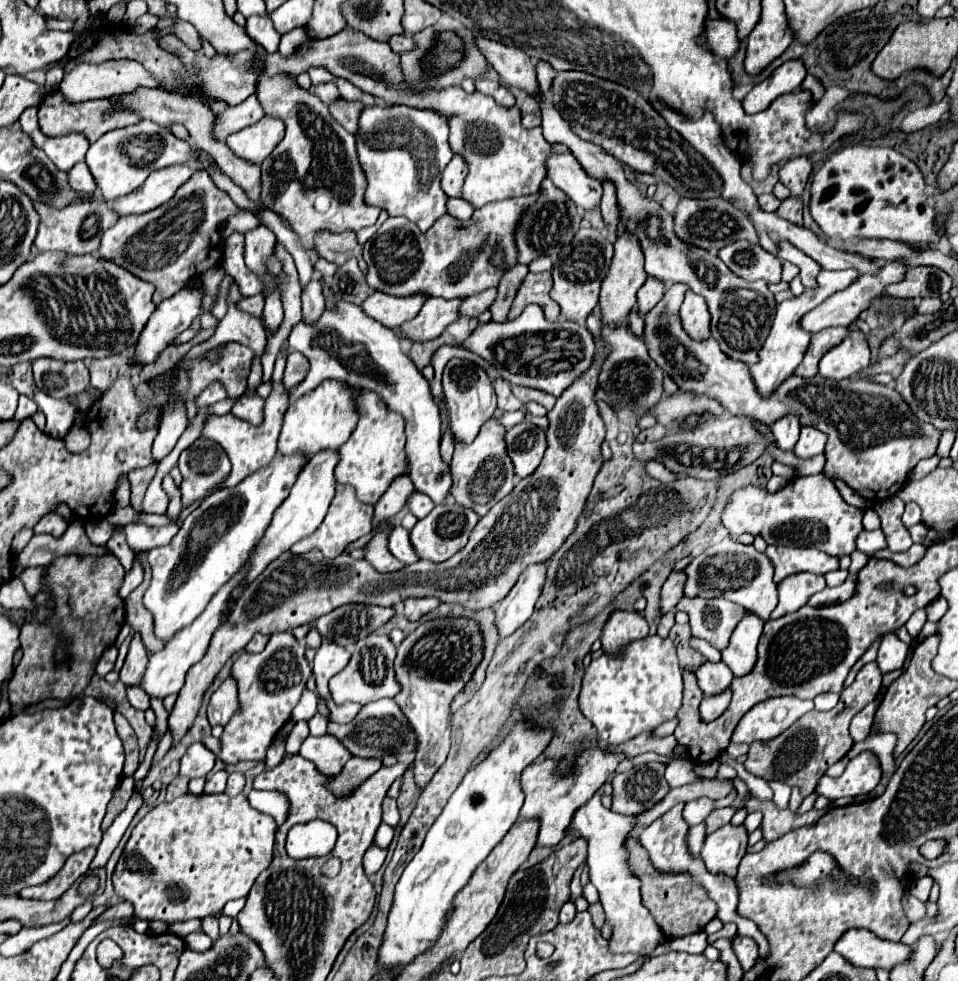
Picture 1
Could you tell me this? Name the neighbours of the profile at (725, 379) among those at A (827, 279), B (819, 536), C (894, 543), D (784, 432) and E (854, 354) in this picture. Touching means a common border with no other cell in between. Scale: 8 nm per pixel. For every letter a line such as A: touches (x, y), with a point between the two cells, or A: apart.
A: touches (757, 391)
B: touches (828, 476)
C: touches (885, 498)
D: touches (786, 414)
E: touches (833, 379)

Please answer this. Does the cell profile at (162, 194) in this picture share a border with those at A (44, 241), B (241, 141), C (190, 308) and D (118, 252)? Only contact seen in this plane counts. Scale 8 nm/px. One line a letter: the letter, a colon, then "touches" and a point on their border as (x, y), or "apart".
A: touches (110, 209)
B: apart
C: apart
D: touches (160, 204)

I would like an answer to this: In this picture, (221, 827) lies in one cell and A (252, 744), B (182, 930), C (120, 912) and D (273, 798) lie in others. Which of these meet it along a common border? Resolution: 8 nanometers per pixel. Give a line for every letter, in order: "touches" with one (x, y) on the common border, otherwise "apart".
A: apart
B: touches (186, 920)
C: touches (131, 904)
D: touches (261, 812)

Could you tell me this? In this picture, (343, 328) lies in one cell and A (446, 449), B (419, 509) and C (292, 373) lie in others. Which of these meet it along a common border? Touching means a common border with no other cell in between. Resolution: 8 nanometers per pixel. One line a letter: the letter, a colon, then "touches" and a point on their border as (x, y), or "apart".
A: touches (441, 455)
B: touches (426, 495)
C: touches (305, 356)

